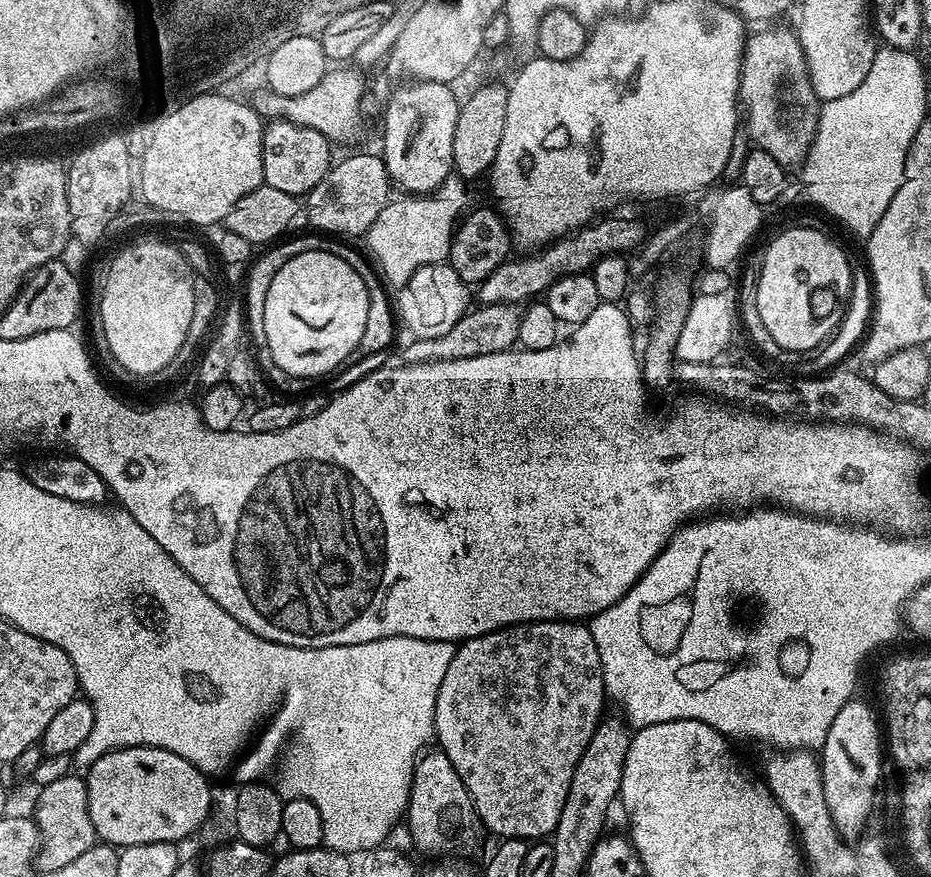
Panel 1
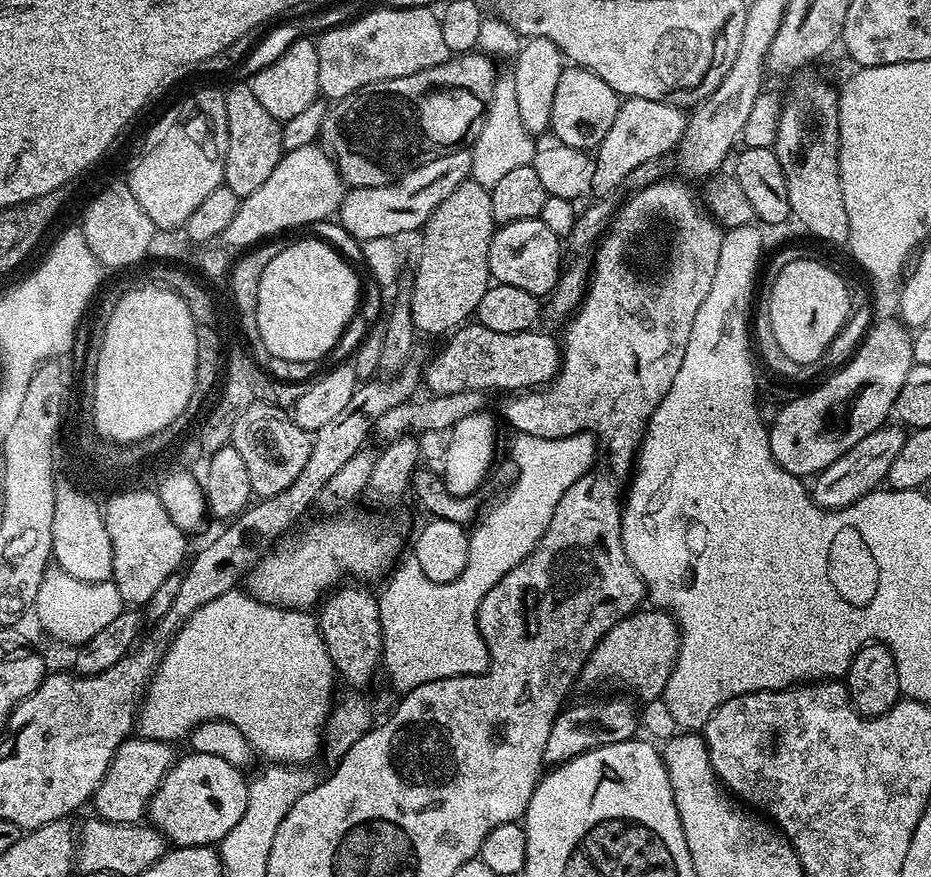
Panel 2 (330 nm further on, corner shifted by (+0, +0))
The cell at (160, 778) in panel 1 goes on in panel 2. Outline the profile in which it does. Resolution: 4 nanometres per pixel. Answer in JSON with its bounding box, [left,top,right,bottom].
[146,750,249,848]

